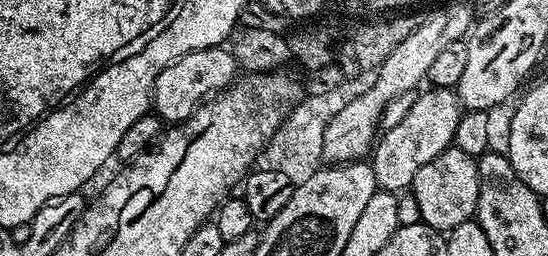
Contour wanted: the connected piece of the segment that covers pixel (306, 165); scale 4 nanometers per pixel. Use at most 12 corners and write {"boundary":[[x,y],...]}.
{"boundary":[[350,84],[308,94],[266,146],[270,166],[306,182],[322,166],[323,131]]}

